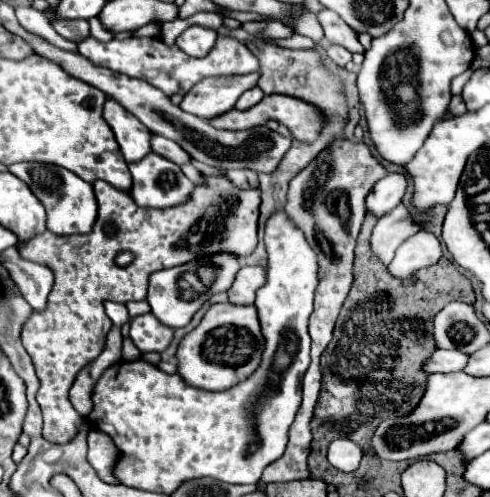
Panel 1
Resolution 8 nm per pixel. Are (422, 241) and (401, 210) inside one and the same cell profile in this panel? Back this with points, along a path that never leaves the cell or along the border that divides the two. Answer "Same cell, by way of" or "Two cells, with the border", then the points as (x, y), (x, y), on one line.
Two cells, with the border (387, 266), (393, 261), (396, 251), (402, 243), (405, 243), (418, 231), (422, 232), (426, 229)

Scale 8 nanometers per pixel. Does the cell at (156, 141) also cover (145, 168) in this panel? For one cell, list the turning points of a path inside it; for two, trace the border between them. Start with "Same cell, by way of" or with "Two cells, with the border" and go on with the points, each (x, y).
Two cells, with the border (152, 151), (154, 153), (157, 153), (159, 156), (164, 156), (167, 160), (172, 160), (175, 164), (178, 164), (181, 167)

